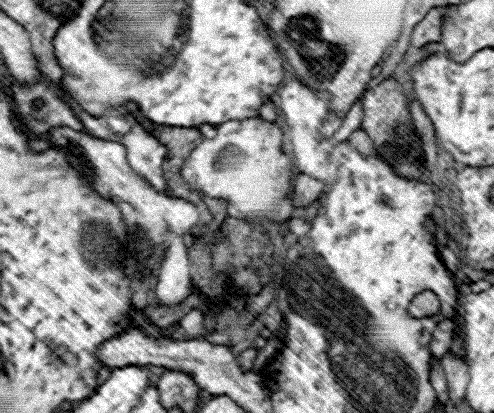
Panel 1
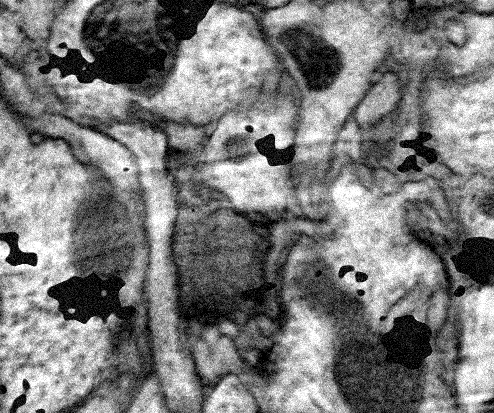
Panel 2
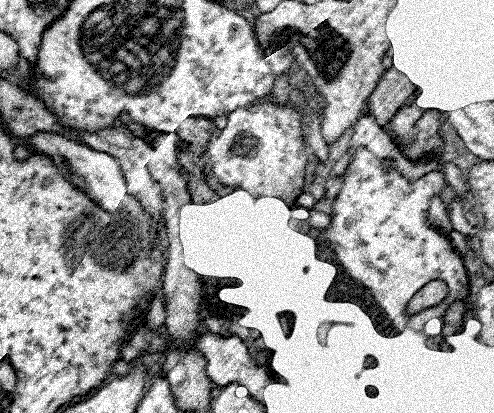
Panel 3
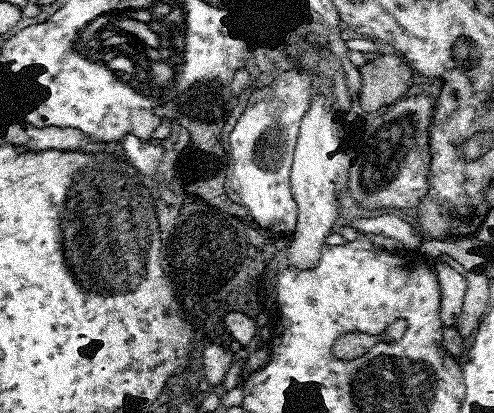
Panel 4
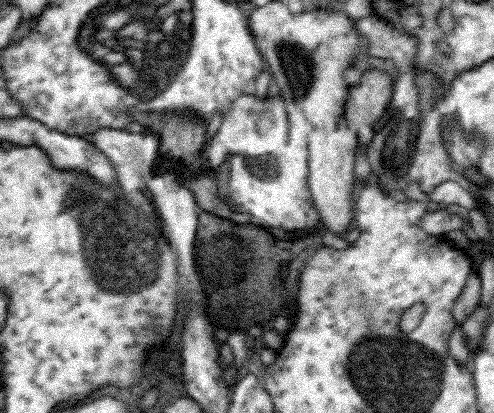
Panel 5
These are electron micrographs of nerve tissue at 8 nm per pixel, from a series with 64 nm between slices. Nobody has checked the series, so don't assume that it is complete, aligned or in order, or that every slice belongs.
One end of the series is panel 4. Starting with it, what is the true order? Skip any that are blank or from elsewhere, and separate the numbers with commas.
4, 5, 2, 3, 1

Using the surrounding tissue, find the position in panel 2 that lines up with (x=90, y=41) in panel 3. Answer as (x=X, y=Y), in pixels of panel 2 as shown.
(x=96, y=35)

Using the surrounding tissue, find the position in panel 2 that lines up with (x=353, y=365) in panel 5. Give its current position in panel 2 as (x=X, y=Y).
(x=343, y=374)

